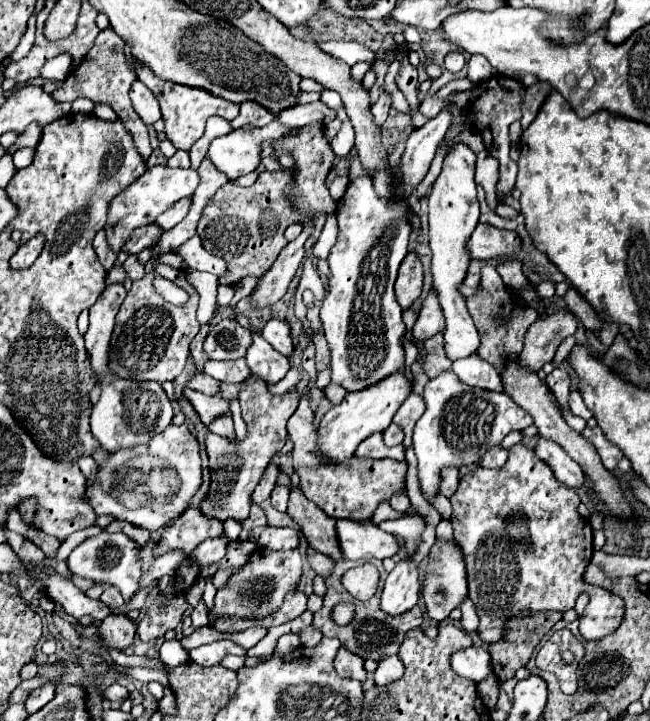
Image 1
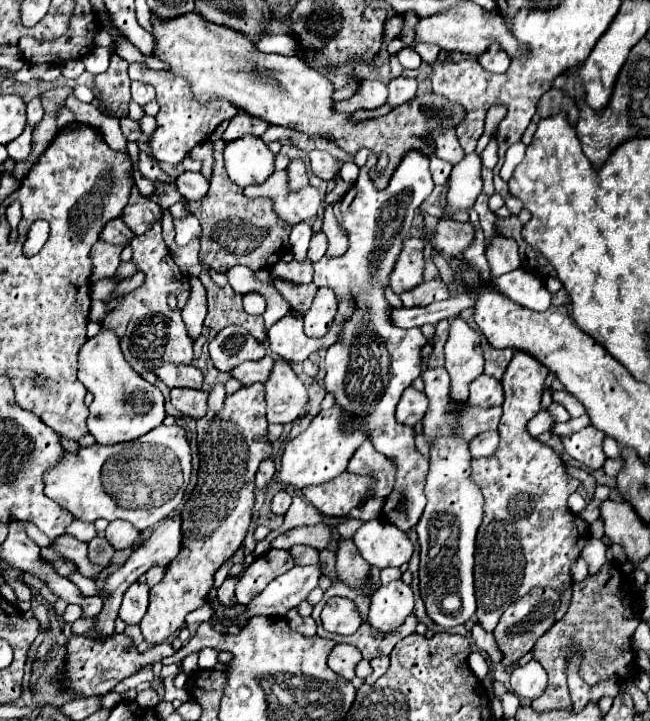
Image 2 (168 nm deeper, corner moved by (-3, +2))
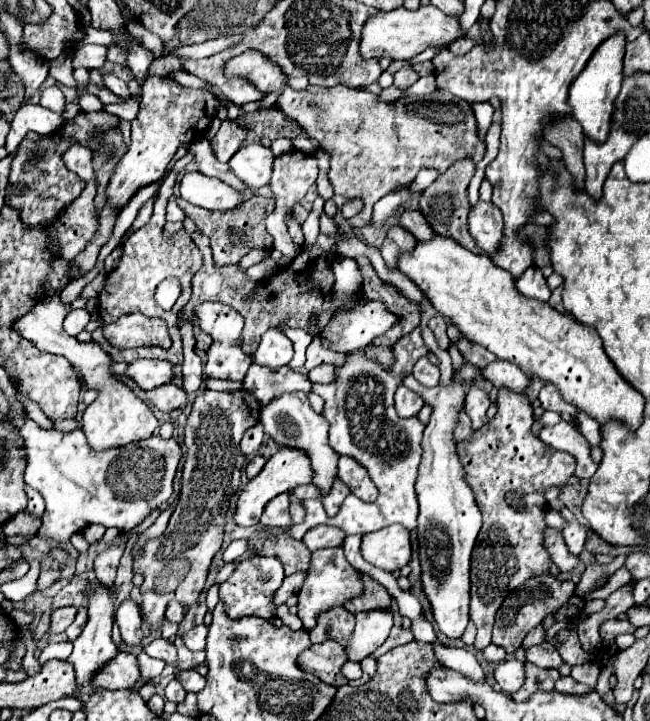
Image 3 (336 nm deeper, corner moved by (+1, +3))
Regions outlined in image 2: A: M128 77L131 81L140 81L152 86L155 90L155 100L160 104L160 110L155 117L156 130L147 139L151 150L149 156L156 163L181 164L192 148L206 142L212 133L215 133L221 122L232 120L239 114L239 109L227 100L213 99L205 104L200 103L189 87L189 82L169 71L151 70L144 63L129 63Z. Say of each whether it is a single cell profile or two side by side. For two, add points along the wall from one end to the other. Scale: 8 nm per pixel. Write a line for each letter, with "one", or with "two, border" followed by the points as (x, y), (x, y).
A: one

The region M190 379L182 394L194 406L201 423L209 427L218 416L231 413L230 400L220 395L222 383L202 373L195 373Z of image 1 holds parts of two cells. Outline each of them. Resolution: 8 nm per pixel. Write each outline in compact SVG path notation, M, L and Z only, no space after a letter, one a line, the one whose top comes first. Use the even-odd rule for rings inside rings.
M195 373L190 379L188 387L192 390L197 390L197 392L202 392L209 396L220 395L220 386L222 383L214 380L211 376L202 373Z
M187 387L182 391L189 402L194 406L197 415L201 417L201 423L209 427L218 416L231 413L230 400L223 398L223 395L209 396L197 390Z

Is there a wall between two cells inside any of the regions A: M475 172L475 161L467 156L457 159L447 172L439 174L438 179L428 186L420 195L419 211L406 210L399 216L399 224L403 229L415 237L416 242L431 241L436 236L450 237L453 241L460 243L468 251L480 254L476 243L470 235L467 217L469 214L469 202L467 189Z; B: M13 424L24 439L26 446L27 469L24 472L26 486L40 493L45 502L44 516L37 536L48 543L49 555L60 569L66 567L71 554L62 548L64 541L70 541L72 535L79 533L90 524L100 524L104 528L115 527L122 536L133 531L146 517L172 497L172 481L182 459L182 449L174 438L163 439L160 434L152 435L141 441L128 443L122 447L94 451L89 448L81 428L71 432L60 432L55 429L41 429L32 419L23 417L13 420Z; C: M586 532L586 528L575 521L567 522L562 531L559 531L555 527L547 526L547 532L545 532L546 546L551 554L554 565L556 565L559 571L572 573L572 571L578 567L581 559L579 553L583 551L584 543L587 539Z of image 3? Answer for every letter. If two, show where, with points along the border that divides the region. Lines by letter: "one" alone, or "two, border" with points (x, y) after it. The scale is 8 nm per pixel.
A: two, border (419, 209), (427, 222), (437, 235)
B: one
C: two, border (561, 531), (567, 548), (572, 553), (578, 555)

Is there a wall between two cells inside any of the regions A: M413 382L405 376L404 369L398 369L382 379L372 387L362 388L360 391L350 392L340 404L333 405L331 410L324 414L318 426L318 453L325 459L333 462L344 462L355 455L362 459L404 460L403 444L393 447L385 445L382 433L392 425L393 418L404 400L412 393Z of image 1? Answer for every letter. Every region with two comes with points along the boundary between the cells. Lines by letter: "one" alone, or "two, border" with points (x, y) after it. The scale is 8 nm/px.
A: two, border (382, 432), (375, 431), (365, 437), (355, 448), (355, 453)

